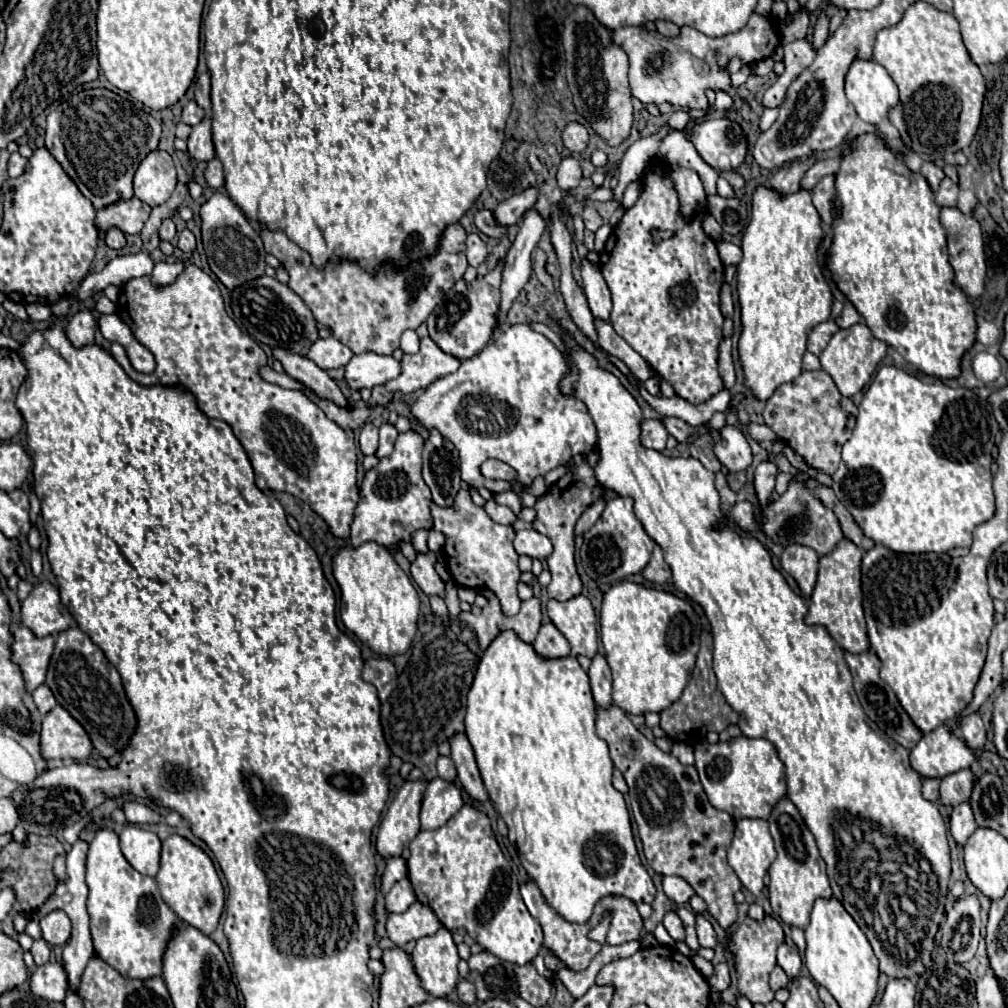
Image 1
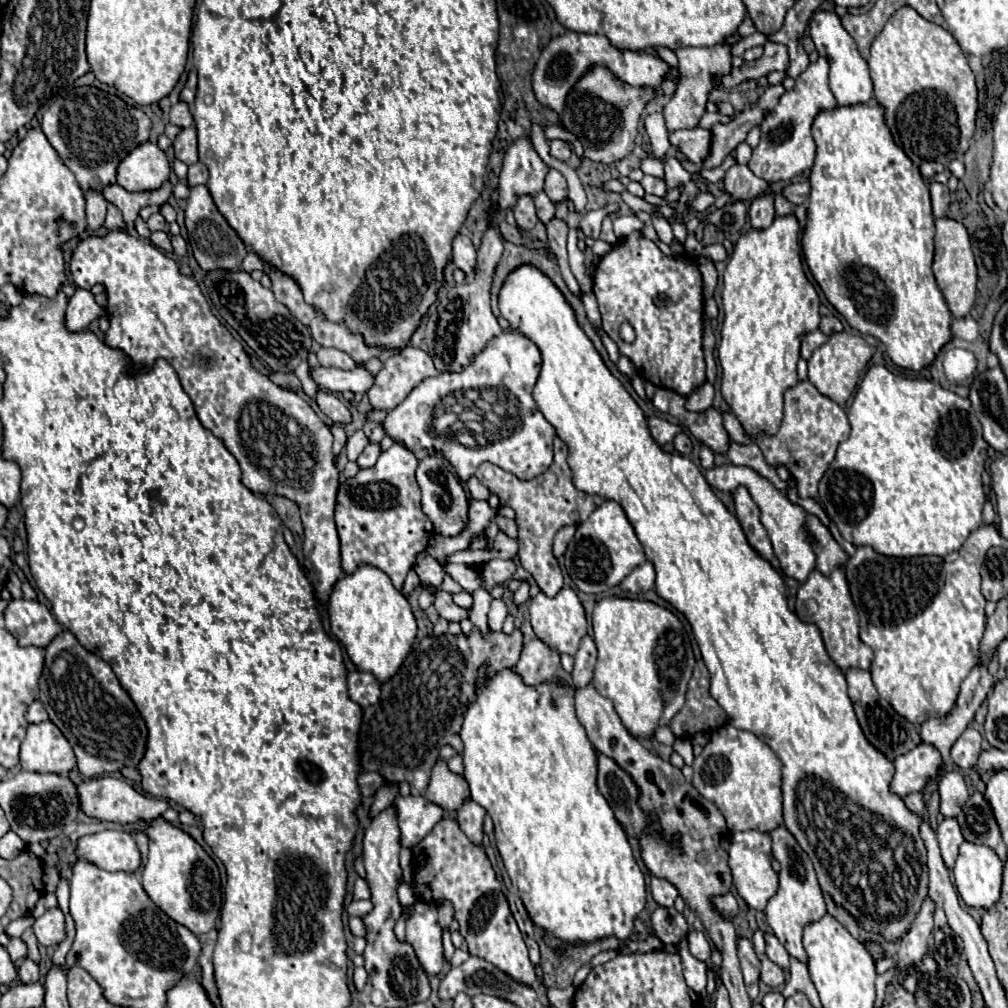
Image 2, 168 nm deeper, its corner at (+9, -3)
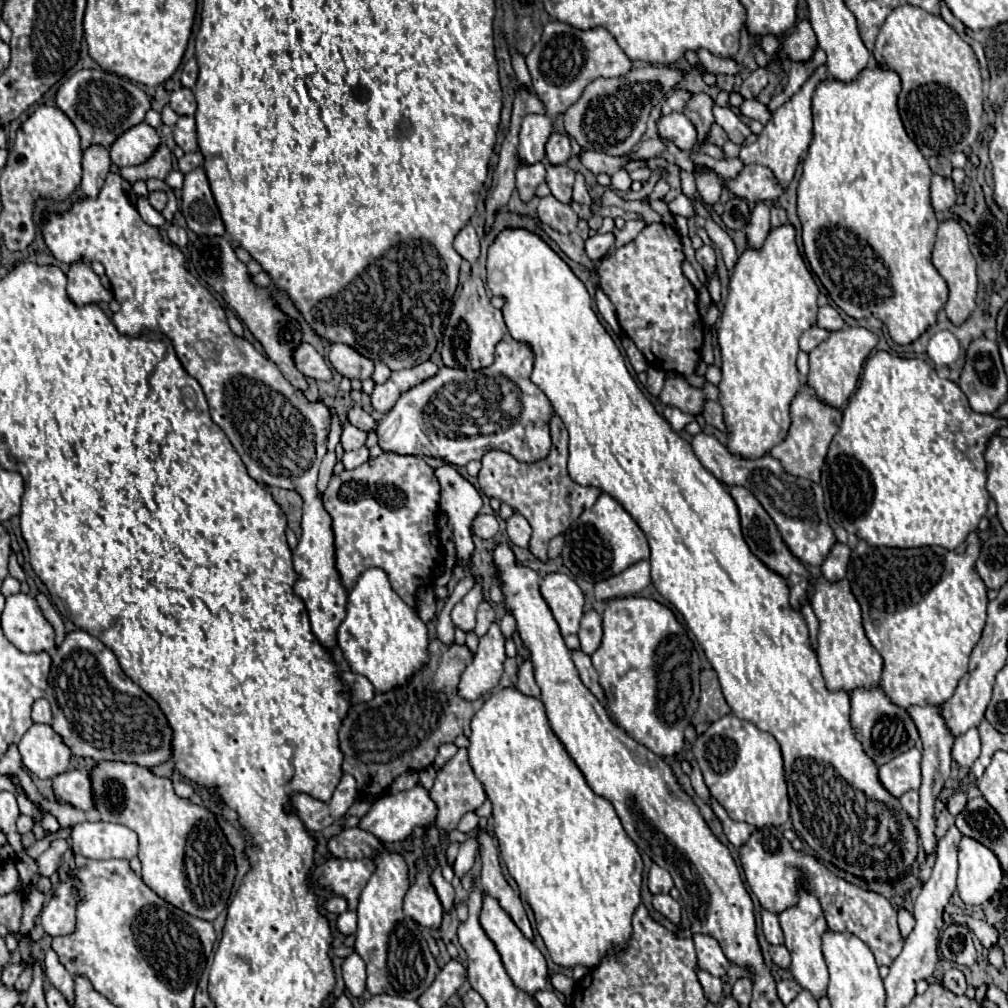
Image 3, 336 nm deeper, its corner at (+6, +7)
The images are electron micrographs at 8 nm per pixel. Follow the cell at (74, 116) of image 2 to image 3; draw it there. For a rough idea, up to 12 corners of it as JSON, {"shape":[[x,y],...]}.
{"shape":[[80,70],[58,88],[82,150],[110,148],[150,100],[136,84]]}

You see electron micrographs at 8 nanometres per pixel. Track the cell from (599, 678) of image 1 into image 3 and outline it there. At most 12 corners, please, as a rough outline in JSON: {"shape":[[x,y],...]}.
{"shape":[[586,612],[578,638],[592,656],[602,642],[602,616]]}

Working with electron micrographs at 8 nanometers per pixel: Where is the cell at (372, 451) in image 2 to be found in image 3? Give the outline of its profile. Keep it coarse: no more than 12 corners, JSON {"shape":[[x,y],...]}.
{"shape":[[366,446],[344,452],[340,460],[346,470],[368,462]]}

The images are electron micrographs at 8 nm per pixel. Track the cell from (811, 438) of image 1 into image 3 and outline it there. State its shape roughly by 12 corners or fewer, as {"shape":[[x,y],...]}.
{"shape":[[802,384],[786,438],[770,450],[788,474],[820,482],[842,412]]}

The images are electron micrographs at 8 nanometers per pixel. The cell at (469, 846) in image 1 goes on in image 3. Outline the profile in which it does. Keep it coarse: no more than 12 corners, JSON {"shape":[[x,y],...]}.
{"shape":[[482,894],[480,926],[512,982],[534,994],[546,958],[496,898]]}

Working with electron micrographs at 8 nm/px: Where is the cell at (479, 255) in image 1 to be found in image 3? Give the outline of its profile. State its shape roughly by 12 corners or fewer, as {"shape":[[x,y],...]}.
{"shape":[[470,224],[458,232],[454,248],[464,260],[478,260],[480,240]]}

